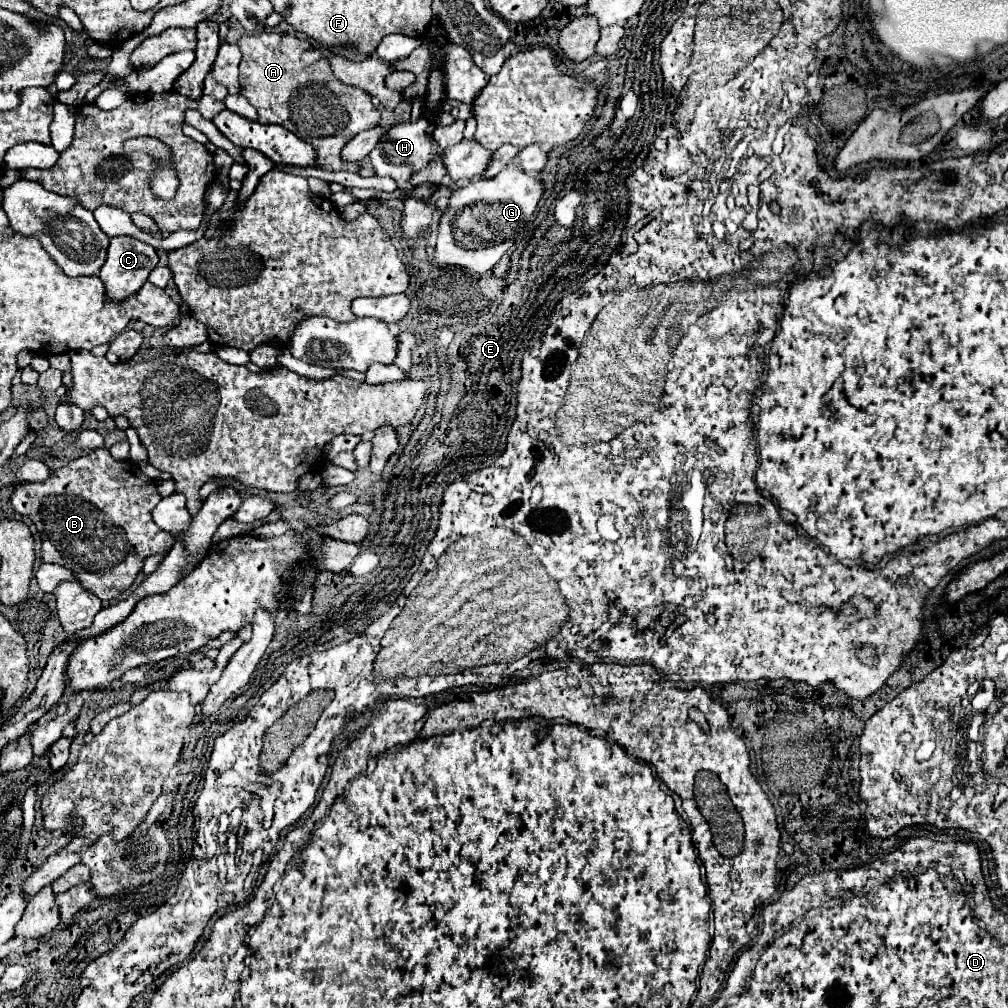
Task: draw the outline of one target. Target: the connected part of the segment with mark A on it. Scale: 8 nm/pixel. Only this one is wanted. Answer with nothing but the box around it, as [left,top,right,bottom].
[238,32,380,170]

